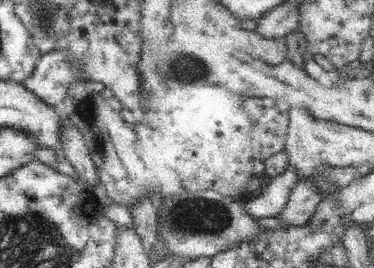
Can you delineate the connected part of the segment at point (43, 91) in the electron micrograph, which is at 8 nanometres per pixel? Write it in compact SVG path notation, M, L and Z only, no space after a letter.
M63 52L42 55L29 77L21 83L27 91L35 94L45 106L52 107L63 100L67 85L80 79L77 64L67 65Z

